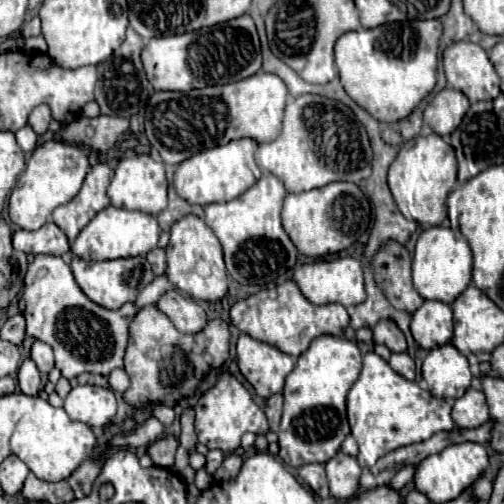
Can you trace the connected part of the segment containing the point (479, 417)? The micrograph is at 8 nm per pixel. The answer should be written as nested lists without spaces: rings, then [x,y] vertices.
[[[469,387],[463,397],[455,399],[451,415],[453,415],[455,425],[461,429],[481,427],[483,421],[489,419],[489,407],[487,407],[483,391]]]

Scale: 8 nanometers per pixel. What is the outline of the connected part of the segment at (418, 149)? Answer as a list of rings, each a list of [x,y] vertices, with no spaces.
[[[431,133],[407,141],[389,167],[389,189],[399,211],[421,225],[441,225],[447,217],[445,199],[457,181],[455,151],[443,137]]]

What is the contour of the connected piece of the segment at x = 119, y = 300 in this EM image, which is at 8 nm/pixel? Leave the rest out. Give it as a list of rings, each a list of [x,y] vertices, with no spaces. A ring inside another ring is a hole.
[[[73,257],[71,271],[75,275],[75,281],[79,283],[81,291],[97,305],[105,309],[119,309],[127,301],[135,301],[139,291],[153,281],[153,269],[145,261],[145,257],[129,257],[129,259],[113,259],[113,261],[99,261],[99,263],[87,263],[79,257]]]

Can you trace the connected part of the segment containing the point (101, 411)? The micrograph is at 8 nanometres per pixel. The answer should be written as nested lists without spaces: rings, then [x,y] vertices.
[[[77,385],[65,397],[63,409],[71,419],[85,421],[91,427],[103,427],[113,419],[117,411],[117,399],[109,387]]]

